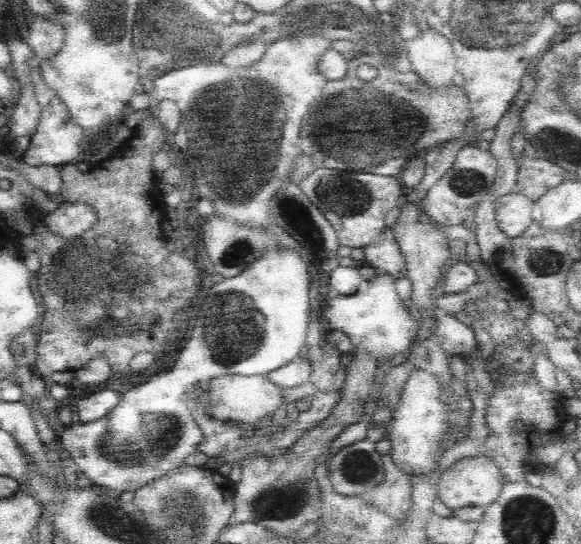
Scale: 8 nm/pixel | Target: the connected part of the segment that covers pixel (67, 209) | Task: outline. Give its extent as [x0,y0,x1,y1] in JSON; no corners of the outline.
[41,201,97,239]

